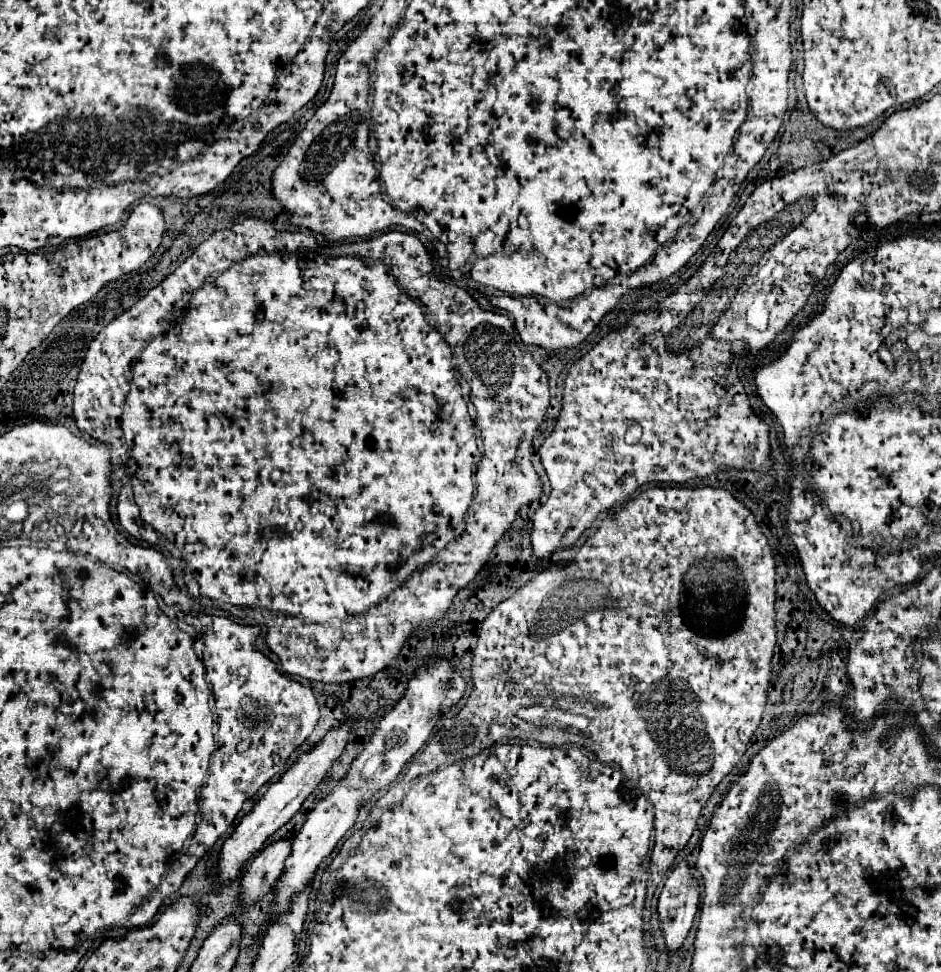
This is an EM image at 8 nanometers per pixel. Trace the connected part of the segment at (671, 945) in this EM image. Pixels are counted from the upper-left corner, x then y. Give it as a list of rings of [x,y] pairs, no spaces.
[[[682,860],[668,876],[658,898],[658,930],[664,936],[664,946],[668,952],[676,952],[692,928],[700,900],[698,890],[700,888],[692,876],[692,870],[686,860]]]

